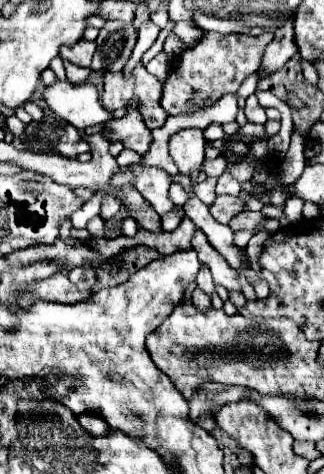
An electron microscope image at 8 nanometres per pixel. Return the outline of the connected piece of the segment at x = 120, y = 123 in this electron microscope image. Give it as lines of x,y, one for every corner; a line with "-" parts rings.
130,110
128,116
110,118
108,122
104,122
100,134
110,144
120,142
124,148
130,148
138,154
144,154
150,144
150,130
144,126
140,114
136,114
134,110

